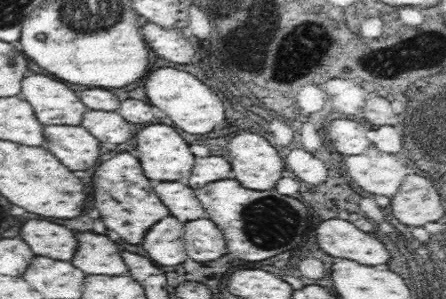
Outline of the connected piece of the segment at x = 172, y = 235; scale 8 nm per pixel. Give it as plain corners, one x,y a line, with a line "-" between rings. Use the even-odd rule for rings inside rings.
172,215
164,217
164,221
160,219
152,229
148,229
142,245
158,267
180,265
190,259
184,241
184,223

